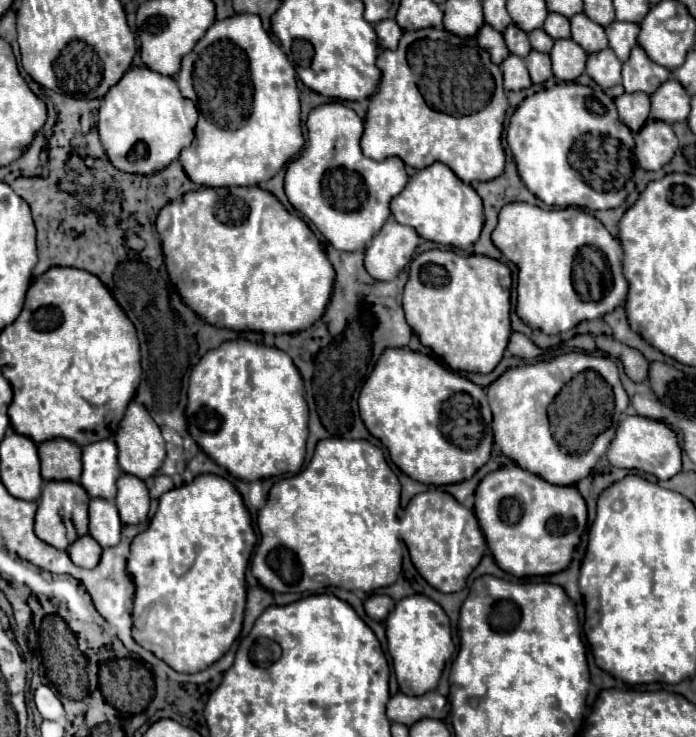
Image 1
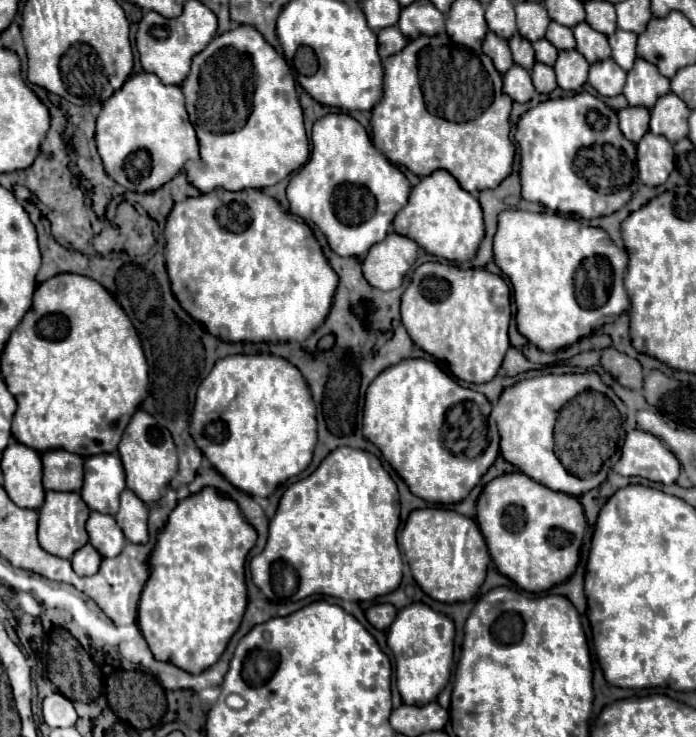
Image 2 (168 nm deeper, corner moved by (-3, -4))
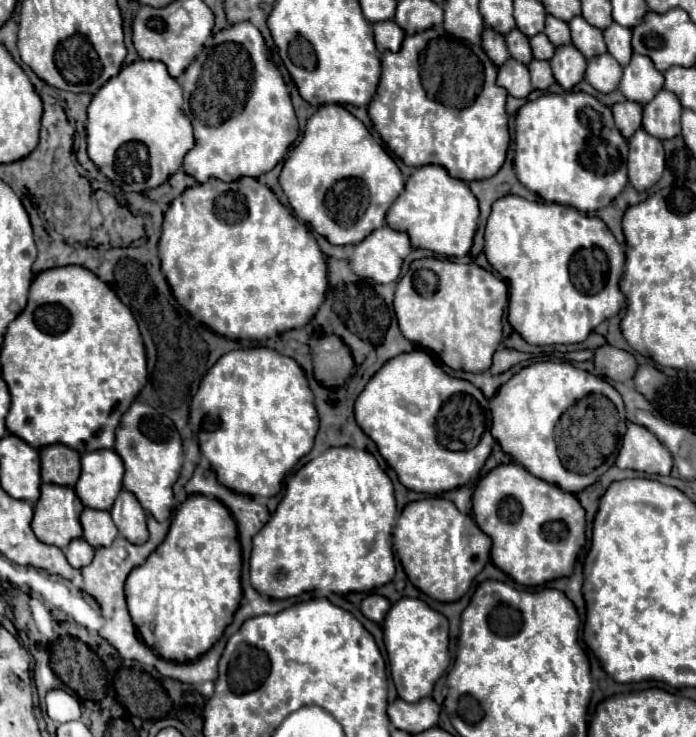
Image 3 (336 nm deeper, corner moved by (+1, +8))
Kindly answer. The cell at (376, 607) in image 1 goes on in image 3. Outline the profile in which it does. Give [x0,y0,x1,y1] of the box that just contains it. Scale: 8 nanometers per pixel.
[361,594,389,624]

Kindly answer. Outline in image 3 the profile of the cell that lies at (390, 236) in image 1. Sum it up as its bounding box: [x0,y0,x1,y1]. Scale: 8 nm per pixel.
[351,226,411,284]

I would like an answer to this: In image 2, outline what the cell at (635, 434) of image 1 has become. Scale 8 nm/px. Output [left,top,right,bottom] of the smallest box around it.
[613,430,679,484]

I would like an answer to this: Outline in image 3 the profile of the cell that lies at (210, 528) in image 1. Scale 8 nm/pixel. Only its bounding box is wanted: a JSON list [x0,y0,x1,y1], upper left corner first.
[125,494,241,662]

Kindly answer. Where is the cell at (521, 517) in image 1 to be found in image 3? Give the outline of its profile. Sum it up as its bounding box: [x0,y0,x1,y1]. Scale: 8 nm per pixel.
[473,464,585,586]

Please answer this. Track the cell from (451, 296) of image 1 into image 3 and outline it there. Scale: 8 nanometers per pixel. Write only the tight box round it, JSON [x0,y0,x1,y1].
[393,256,507,372]

